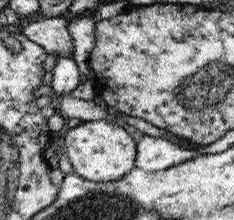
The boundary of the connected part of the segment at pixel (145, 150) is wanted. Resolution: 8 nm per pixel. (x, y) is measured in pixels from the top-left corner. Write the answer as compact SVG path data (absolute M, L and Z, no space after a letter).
M139 136L137 164L149 172L167 170L198 155L199 151L171 143L163 137Z

